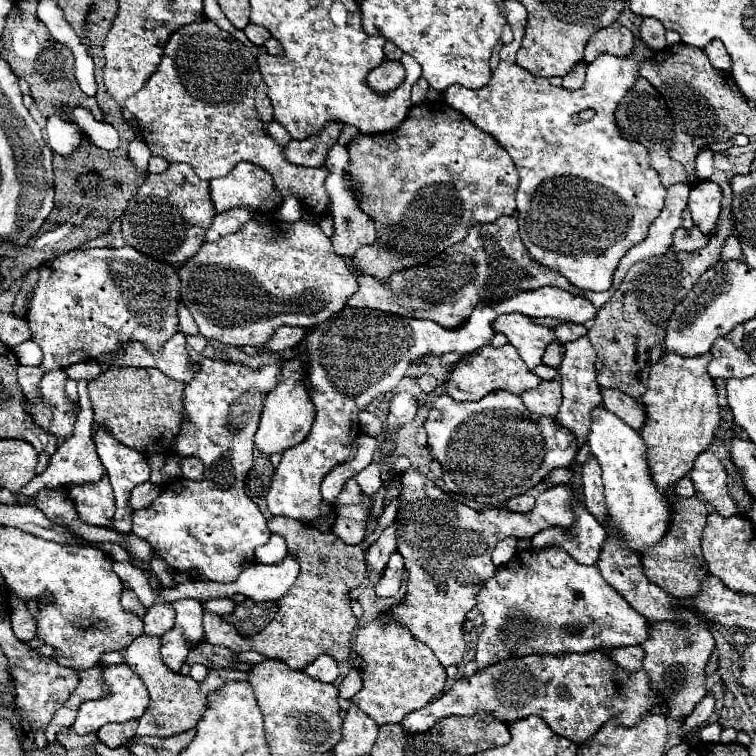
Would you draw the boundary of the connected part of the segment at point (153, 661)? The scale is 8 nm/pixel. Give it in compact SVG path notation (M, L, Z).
M138 636L124 650L124 656L126 656L126 664L144 680L150 692L150 706L138 720L138 728L136 728L138 736L174 736L194 728L196 722L202 718L202 712L206 710L208 694L212 694L228 680L244 680L249 676L248 672L238 672L238 670L212 670L204 682L196 682L190 676L174 674L162 662L160 636Z

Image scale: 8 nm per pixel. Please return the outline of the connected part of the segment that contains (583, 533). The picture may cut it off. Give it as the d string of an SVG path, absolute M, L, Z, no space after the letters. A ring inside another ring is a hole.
M576 488L576 492L580 500L574 510L576 514L574 528L570 530L548 528L544 532L539 532L531 539L531 549L539 551L548 546L556 546L564 548L580 564L596 564L602 544L606 542L606 528L600 526L596 518L586 512L582 500L582 488Z

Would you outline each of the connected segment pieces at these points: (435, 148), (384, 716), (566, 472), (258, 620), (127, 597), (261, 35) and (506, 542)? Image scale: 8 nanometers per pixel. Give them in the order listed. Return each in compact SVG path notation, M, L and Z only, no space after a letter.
M424 102L420 106L414 106L408 114L408 118L396 128L396 130L390 130L390 132L384 132L384 134L372 134L372 136L366 136L366 134L358 134L350 144L348 144L348 152L350 152L350 166L348 166L348 174L354 178L356 182L356 196L362 204L362 208L372 216L374 220L374 226L376 226L376 232L378 232L378 238L374 244L370 246L362 246L360 250L356 250L356 254L352 256L352 266L354 270L358 272L364 272L380 282L388 282L392 272L400 272L400 270L408 270L408 268L414 268L416 264L424 264L432 258L436 258L440 252L444 252L448 246L460 242L468 230L478 224L478 222L494 222L498 220L500 216L512 216L514 210L516 210L516 202L514 202L514 194L516 194L516 188L518 188L518 172L516 172L516 166L512 162L512 158L508 156L508 152L486 132L482 132L480 128L476 128L468 118L464 118L460 112L456 112L454 108L450 108L446 102Z
M380 616L362 626L354 640L354 652L362 656L362 666L358 668L364 680L362 690L352 698L352 702L362 708L376 724L402 722L412 710L418 710L432 702L444 690L446 670L436 660L434 652L418 642L408 628L402 624L384 624Z
M556 468L548 474L546 482L548 486L556 486L556 484L570 484L570 480L574 478L574 470L572 468Z
M244 600L238 602L234 612L230 616L224 616L226 622L230 622L240 636L254 636L262 632L274 618L278 606L276 602L254 602L254 600Z
M124 590L122 592L122 606L134 614L138 614L140 618L146 614L146 608L136 600L136 594L132 590Z
M252 22L244 28L244 34L256 46L262 46L270 38L270 32L264 26L258 26L258 24L252 24Z
M508 537L502 540L502 542L498 542L498 546L496 546L494 554L492 554L492 562L496 566L504 566L504 564L510 562L516 554L517 542L518 540L514 537Z

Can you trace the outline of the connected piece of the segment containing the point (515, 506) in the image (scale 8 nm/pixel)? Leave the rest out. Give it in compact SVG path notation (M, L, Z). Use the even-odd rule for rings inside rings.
M520 494L520 496L516 496L516 498L510 498L508 502L506 502L506 508L508 510L512 510L512 512L528 512L528 510L532 510L534 508L534 496L530 496L530 494Z

